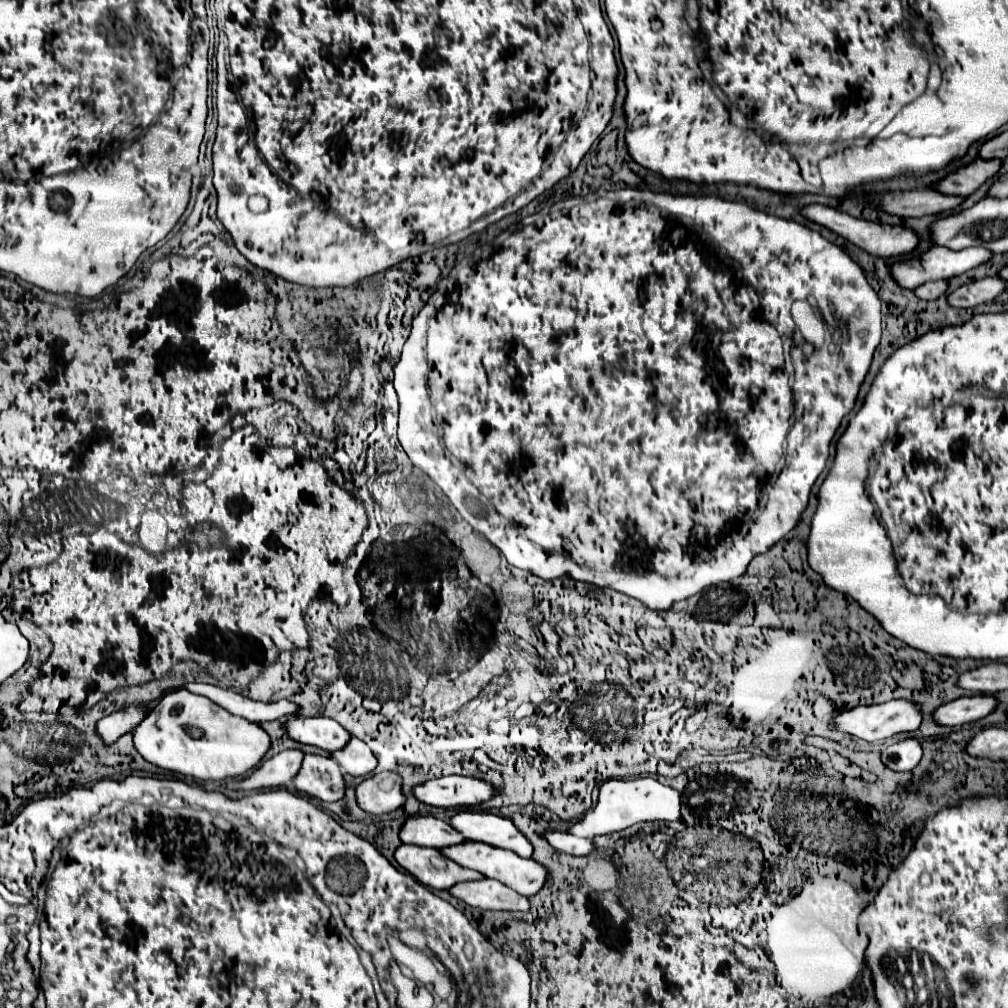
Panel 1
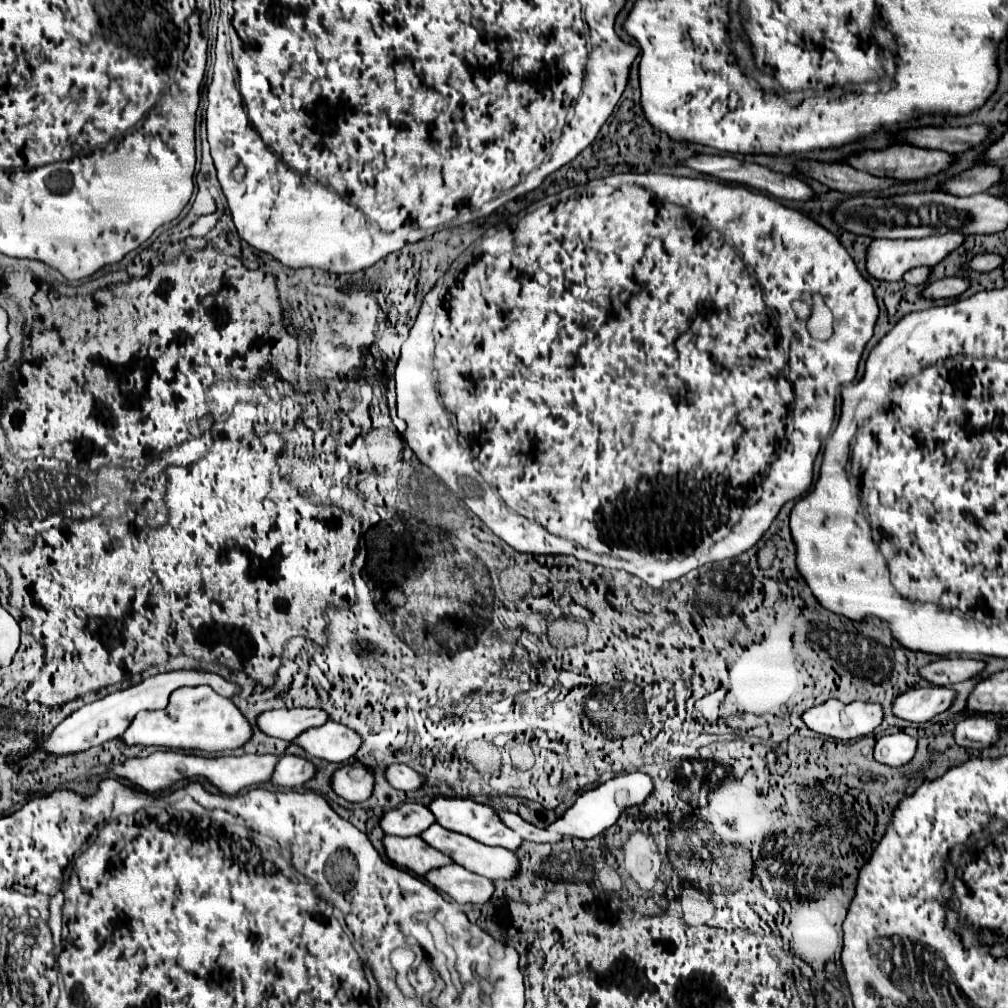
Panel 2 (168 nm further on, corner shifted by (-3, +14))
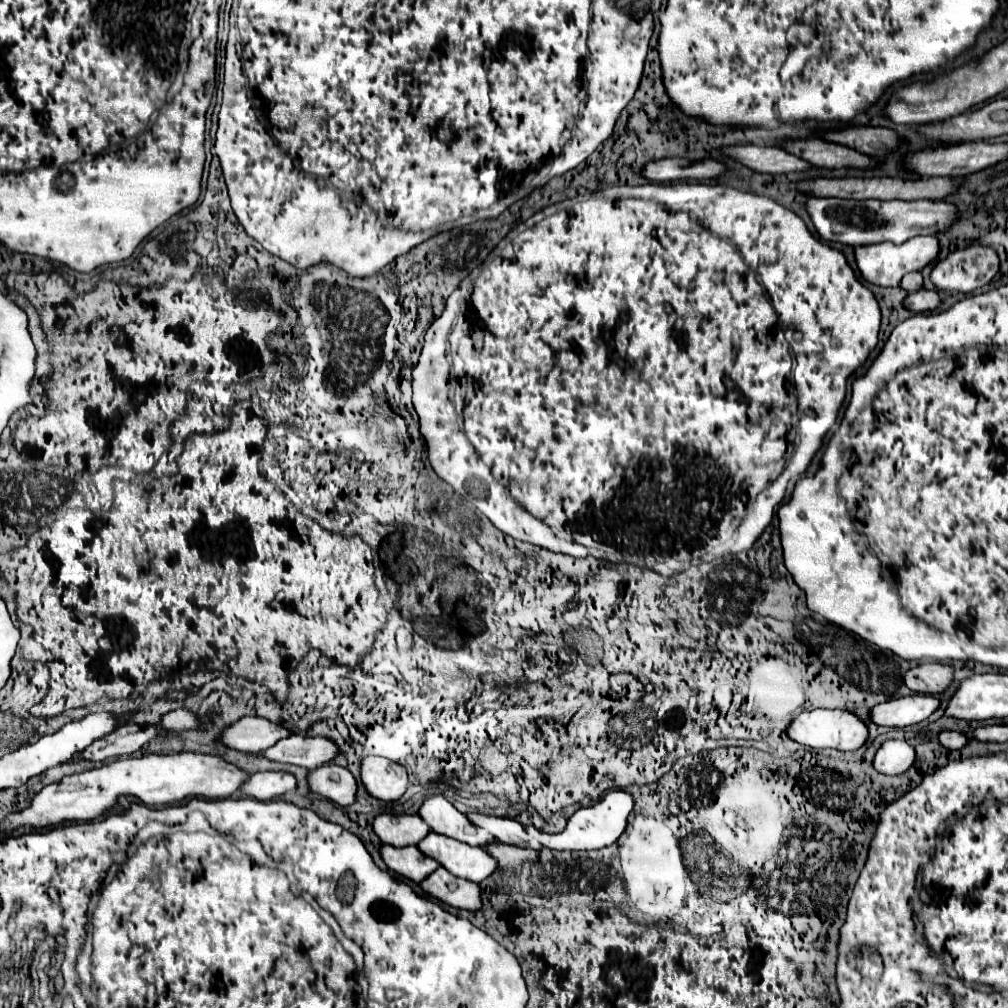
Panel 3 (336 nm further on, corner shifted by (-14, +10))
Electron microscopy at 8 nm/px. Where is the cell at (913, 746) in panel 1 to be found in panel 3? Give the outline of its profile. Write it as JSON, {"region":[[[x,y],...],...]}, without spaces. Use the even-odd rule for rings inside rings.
{"region":[[[885,740],[873,756],[873,768],[887,776],[903,774],[915,762],[915,750],[905,740]]]}

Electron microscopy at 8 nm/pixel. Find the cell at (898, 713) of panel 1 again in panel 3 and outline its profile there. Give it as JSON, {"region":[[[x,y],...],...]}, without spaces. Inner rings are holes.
{"region":[[[811,710],[799,714],[789,726],[787,736],[809,748],[835,748],[835,750],[857,750],[867,740],[867,726],[847,710]]]}

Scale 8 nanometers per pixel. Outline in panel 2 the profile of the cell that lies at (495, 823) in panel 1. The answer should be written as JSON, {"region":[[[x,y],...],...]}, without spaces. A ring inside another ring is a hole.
{"region":[[[434,798],[428,806],[434,816],[436,816],[436,822],[452,832],[460,832],[460,834],[466,834],[466,836],[472,836],[474,840],[480,840],[482,844],[488,844],[488,846],[502,846],[502,848],[510,848],[510,850],[516,850],[520,848],[522,844],[522,838],[512,832],[498,816],[498,812],[488,806],[488,804],[482,804],[482,802],[476,802],[472,798]]]}

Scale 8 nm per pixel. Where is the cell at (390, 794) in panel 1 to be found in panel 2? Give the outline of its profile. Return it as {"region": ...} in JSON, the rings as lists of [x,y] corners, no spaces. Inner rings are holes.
{"region":[[[360,762],[348,764],[332,776],[332,788],[348,802],[364,802],[374,792],[374,772]]]}

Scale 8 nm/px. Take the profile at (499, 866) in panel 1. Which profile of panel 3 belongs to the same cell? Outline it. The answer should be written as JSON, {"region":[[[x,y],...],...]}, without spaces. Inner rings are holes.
{"region":[[[429,832],[417,844],[417,848],[425,856],[437,860],[453,876],[463,878],[463,880],[471,880],[471,882],[485,880],[495,870],[495,864],[497,864],[495,858],[491,858],[481,848],[461,844],[457,840],[451,840],[447,836],[439,836],[435,832]]]}

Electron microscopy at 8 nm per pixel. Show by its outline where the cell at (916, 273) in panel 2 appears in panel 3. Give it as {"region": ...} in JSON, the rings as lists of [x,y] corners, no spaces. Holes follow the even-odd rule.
{"region":[[[909,272],[907,276],[903,276],[901,284],[899,284],[903,290],[907,292],[915,292],[915,290],[921,290],[923,288],[923,278],[921,278],[921,272]]]}

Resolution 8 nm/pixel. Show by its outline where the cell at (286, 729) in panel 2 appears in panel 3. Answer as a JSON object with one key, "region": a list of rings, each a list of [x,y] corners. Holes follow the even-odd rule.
{"region":[[[241,718],[229,728],[223,730],[221,744],[231,750],[239,752],[261,752],[265,748],[271,748],[277,740],[291,736],[287,728],[281,724],[273,724],[265,718]]]}

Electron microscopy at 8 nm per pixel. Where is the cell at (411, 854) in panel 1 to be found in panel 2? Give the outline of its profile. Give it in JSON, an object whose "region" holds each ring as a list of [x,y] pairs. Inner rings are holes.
{"region":[[[384,836],[384,846],[386,846],[386,854],[388,858],[400,866],[406,868],[414,874],[424,876],[426,872],[434,870],[434,868],[442,868],[452,864],[452,860],[448,860],[448,856],[444,856],[440,850],[434,850],[432,846],[424,844],[424,840],[420,836]]]}

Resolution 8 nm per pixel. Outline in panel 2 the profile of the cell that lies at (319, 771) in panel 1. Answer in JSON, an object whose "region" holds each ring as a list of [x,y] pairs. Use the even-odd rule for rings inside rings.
{"region":[[[284,754],[280,758],[280,762],[276,764],[272,784],[286,786],[286,788],[302,788],[302,784],[312,780],[316,776],[316,772],[318,772],[318,768],[308,758]]]}

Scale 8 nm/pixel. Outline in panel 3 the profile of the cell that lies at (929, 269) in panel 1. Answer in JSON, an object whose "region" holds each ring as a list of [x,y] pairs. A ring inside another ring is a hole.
{"region":[[[915,236],[903,244],[891,244],[891,242],[881,242],[881,244],[869,244],[869,246],[857,246],[855,248],[855,262],[861,272],[861,276],[869,284],[877,286],[899,286],[901,278],[907,272],[923,270],[931,260],[935,260],[939,254],[939,242],[935,236]]]}

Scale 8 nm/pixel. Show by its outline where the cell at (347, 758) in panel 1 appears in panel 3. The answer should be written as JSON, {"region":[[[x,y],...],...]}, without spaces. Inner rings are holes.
{"region":[[[287,736],[279,740],[275,746],[263,750],[259,756],[271,760],[271,762],[283,762],[283,764],[295,764],[303,766],[307,770],[313,770],[321,764],[327,764],[331,758],[339,754],[339,748],[329,738],[307,738],[307,736]]]}

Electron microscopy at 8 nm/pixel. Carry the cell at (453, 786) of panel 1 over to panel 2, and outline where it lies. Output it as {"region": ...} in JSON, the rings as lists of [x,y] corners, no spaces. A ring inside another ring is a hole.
{"region":[[[392,764],[392,766],[388,766],[386,776],[388,776],[388,782],[394,788],[404,790],[404,792],[408,792],[408,790],[420,790],[424,786],[424,782],[426,782],[424,776],[420,776],[416,770],[412,770],[406,764]]]}

